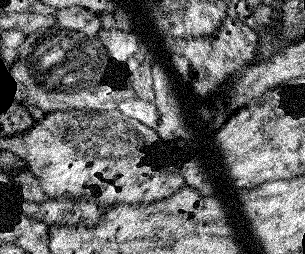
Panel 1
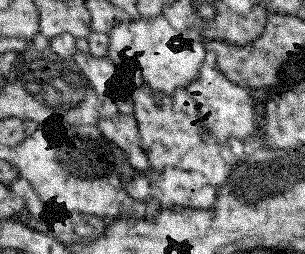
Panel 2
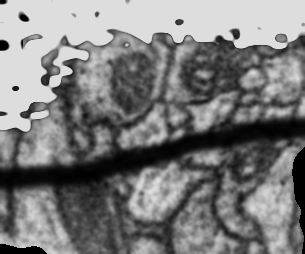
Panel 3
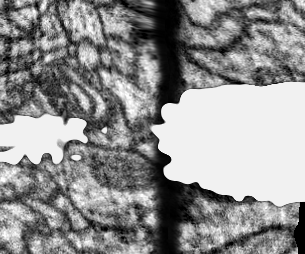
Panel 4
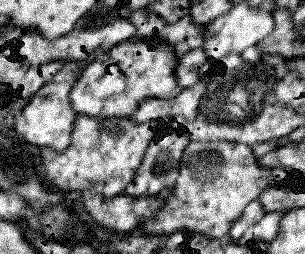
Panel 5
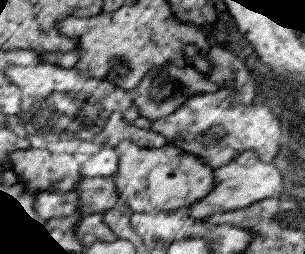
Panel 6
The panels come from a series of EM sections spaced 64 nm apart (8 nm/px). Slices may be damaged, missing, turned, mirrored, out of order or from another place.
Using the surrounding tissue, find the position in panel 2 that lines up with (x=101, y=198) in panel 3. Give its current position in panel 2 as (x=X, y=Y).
(x=254, y=166)

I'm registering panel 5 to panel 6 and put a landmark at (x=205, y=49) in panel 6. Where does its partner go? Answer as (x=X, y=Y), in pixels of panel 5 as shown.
(x=140, y=225)

